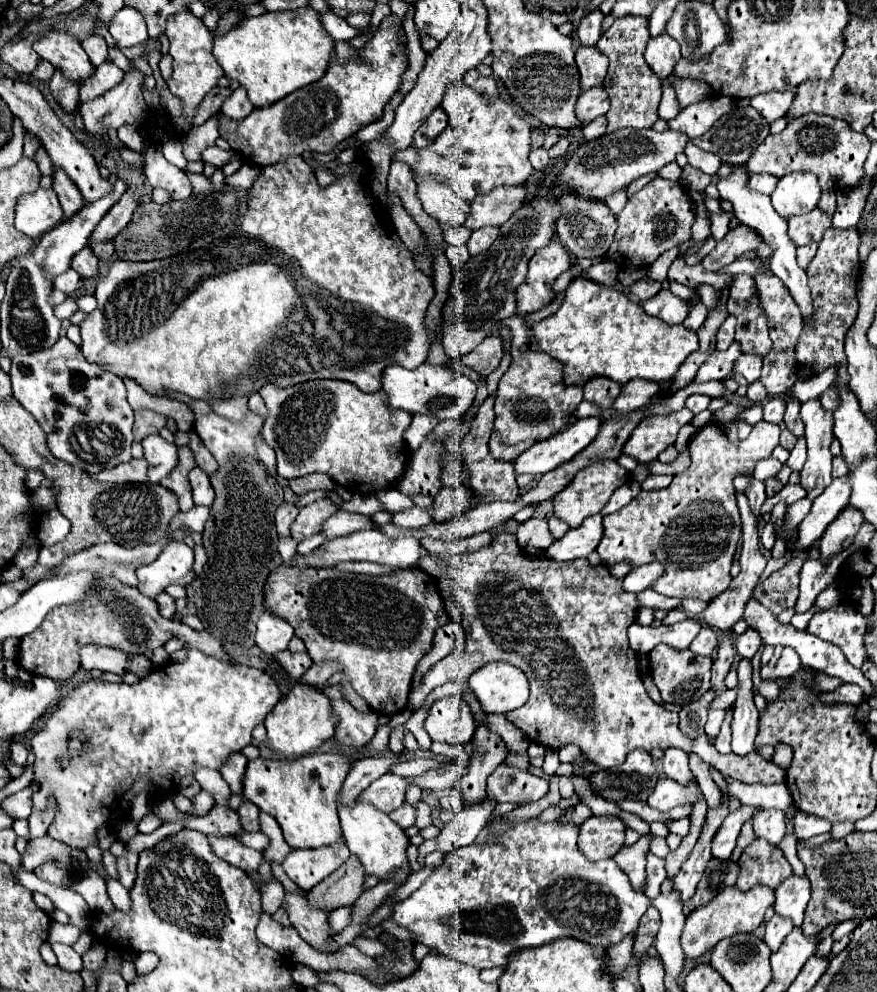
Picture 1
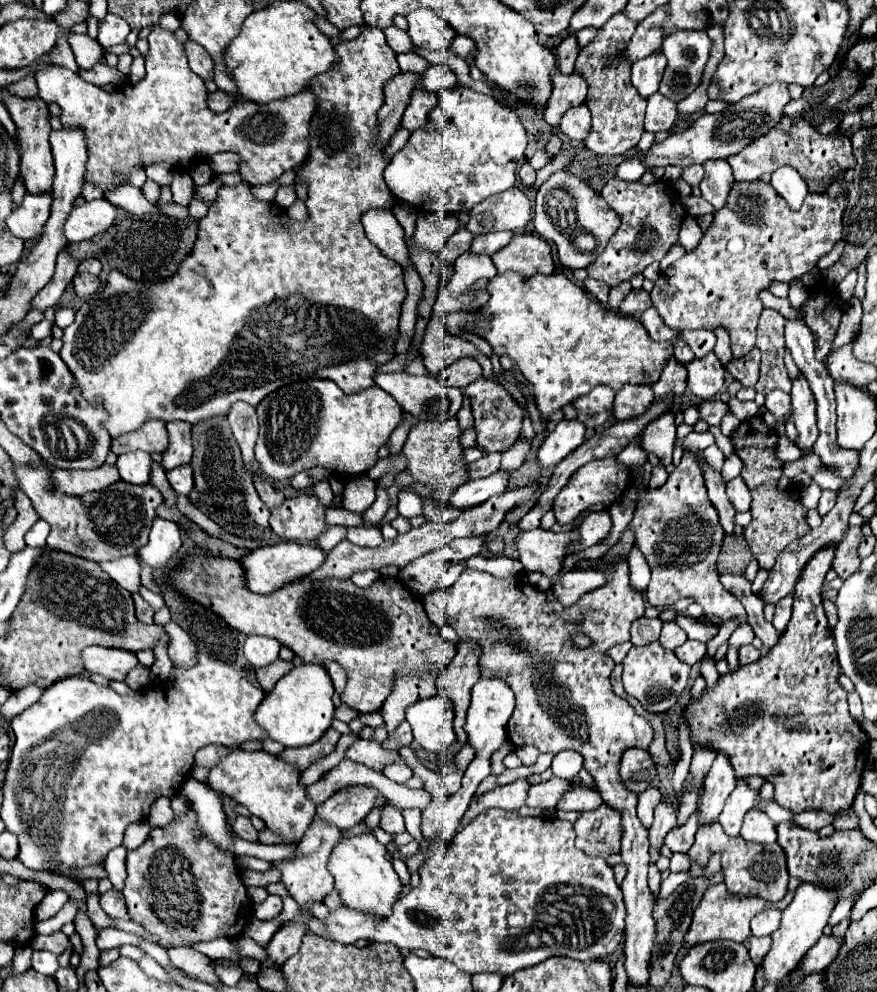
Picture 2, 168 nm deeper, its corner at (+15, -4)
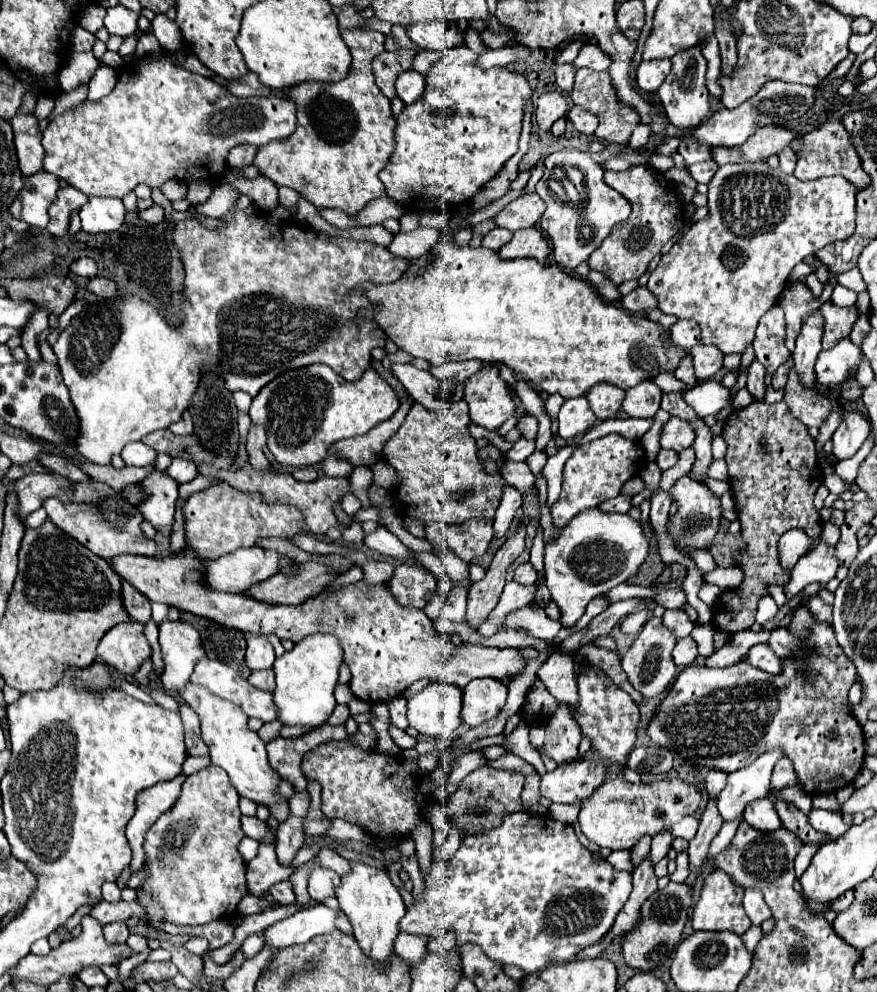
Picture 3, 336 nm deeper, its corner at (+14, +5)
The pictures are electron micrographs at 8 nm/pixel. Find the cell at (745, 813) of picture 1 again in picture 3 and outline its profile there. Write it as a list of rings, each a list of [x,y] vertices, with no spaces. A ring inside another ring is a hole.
[[[781,749],[763,753],[751,765],[729,773],[725,789],[719,793],[719,813],[723,821],[735,821],[743,813],[745,805],[753,799],[761,799],[769,793],[769,779],[777,759],[783,757]]]

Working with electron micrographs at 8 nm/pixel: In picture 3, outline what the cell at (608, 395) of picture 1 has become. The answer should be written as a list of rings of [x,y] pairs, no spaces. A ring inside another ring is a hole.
[[[593,385],[593,389],[589,389],[589,393],[585,397],[587,397],[595,417],[599,421],[603,421],[603,419],[611,419],[615,415],[615,411],[621,407],[625,391],[617,389],[615,385]]]

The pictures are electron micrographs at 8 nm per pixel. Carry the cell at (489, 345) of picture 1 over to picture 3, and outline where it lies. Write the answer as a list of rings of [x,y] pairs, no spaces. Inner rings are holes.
[[[455,361],[455,363],[445,363],[445,365],[439,365],[439,367],[431,367],[431,373],[437,377],[437,379],[457,379],[457,381],[465,381],[469,379],[473,373],[477,373],[481,369],[481,361]]]

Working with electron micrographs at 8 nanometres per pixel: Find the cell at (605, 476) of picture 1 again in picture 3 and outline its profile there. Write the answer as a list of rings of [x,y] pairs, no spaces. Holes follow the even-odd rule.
[[[617,433],[605,435],[601,439],[589,441],[573,451],[563,469],[563,491],[559,501],[551,509],[551,517],[557,529],[569,523],[577,513],[597,507],[605,499],[619,495],[621,485],[635,477],[645,467],[645,451],[639,447],[639,441],[629,441]]]

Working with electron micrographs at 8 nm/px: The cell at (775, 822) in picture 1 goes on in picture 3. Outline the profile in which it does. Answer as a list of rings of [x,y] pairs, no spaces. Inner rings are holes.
[[[757,799],[757,801],[751,801],[747,807],[745,807],[745,813],[743,813],[745,821],[759,829],[759,831],[775,831],[781,827],[781,821],[779,821],[779,815],[775,813],[775,807],[769,799]]]

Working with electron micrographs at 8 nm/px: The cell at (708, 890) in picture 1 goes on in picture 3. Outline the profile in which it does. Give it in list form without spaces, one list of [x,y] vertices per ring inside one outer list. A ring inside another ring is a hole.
[[[669,881],[665,889],[653,893],[641,907],[643,923],[639,925],[639,929],[623,937],[623,957],[627,965],[647,973],[653,973],[657,967],[665,965],[665,961],[673,955],[677,943],[681,941],[681,933],[687,923],[687,909],[691,907],[691,901],[693,901],[693,887],[685,883]]]

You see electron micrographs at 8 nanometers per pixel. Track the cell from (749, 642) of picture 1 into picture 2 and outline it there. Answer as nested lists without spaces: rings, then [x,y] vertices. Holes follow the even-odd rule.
[[[752,644],[740,648],[740,666],[752,664],[752,662],[756,662],[756,660],[760,660],[760,658],[762,658],[762,650],[756,650]]]

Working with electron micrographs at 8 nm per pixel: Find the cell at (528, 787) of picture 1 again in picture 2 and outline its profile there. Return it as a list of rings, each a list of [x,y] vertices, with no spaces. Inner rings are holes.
[[[552,776],[552,780],[548,780],[548,782],[540,782],[536,786],[530,786],[526,804],[538,806],[538,808],[556,808],[568,788],[570,788],[570,780],[562,780],[562,778]]]

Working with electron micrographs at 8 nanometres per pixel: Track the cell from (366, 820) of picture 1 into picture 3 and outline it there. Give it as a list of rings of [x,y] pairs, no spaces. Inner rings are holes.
[[[349,861],[349,873],[341,875],[341,883],[335,889],[341,911],[349,917],[353,925],[353,935],[361,945],[363,953],[371,959],[385,963],[393,953],[393,941],[399,935],[399,921],[405,915],[405,903],[399,895],[399,889],[393,885],[389,873],[367,863]]]

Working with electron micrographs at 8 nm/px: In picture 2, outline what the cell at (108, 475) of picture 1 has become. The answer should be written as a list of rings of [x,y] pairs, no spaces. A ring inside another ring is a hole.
[[[100,466],[94,470],[60,470],[52,468],[52,488],[64,496],[84,496],[86,492],[104,490],[120,480],[116,466]]]

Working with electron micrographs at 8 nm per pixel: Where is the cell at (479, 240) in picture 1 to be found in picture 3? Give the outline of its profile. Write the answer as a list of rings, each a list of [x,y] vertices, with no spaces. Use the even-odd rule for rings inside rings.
[[[495,227],[495,229],[491,229],[491,231],[483,237],[483,247],[497,251],[497,249],[501,249],[501,247],[511,239],[511,235],[513,235],[511,231],[501,229],[501,227]]]

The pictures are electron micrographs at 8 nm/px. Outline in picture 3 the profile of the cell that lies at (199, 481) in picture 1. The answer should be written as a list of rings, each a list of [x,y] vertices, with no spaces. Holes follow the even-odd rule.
[[[175,457],[169,465],[169,469],[165,471],[169,477],[173,477],[177,483],[189,483],[197,477],[197,467],[193,461],[189,459],[179,459]]]

